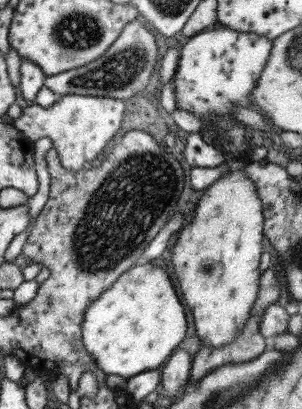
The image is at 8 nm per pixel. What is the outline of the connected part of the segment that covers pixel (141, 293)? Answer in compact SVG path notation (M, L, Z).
M141 264L123 272L109 288L105 288L86 307L81 321L81 340L85 352L105 374L131 378L145 370L157 369L177 348L185 334L185 316L169 276L164 268L153 264Z

